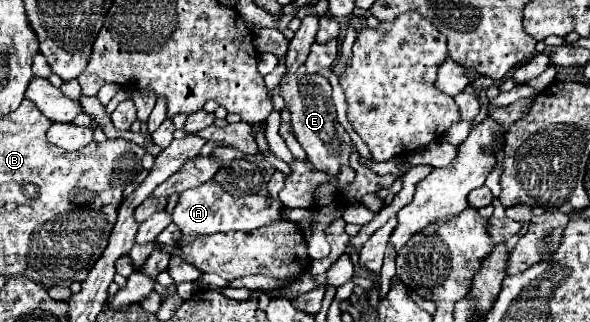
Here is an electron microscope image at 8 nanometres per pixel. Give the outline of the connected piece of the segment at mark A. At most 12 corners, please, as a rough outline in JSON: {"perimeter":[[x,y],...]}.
{"perimeter":[[214,180],[180,194],[172,220],[184,238],[252,232],[280,200],[232,196]]}

